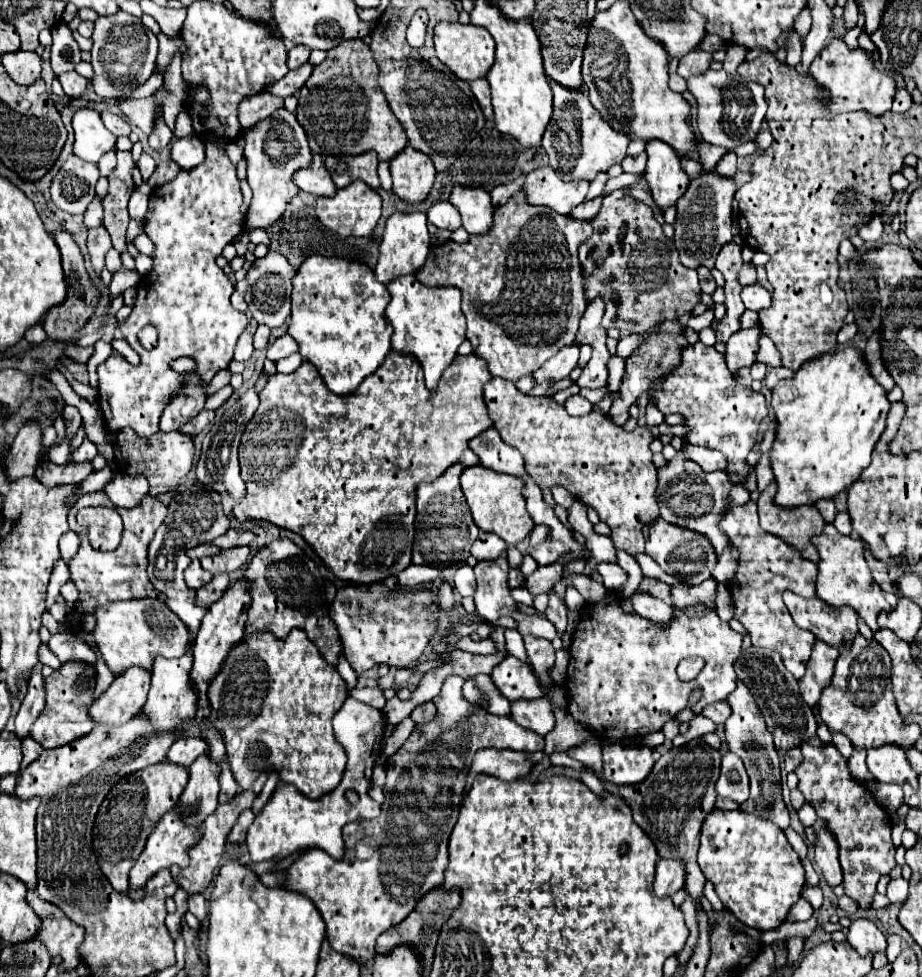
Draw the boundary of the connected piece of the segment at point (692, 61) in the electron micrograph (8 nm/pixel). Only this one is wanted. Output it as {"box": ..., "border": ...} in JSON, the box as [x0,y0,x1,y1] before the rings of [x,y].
{"box":[678,51,712,79],"border":[[[704,51],[688,53],[686,57],[680,59],[678,75],[682,75],[684,79],[688,79],[688,77],[692,77],[692,75],[704,73],[704,71],[710,69],[710,61],[712,61],[712,55],[710,55],[710,53],[704,53]]]}

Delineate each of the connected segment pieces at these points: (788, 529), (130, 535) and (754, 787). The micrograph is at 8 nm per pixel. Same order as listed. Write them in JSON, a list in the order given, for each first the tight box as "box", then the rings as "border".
[{"box":[758,481,824,563],"border":[[[772,481],[768,489],[762,491],[758,497],[760,527],[796,545],[806,559],[818,563],[818,551],[814,549],[810,537],[822,533],[824,529],[824,519],[820,511],[816,509],[816,505],[782,509],[780,505],[774,505],[774,491],[776,491],[776,483]]]},{"box":[68,491,168,627],"border":[[[96,491],[96,493],[86,493],[84,497],[80,497],[68,515],[68,523],[72,529],[72,517],[78,513],[78,509],[86,507],[86,505],[102,505],[102,507],[112,507],[120,513],[122,521],[124,521],[124,533],[122,533],[122,541],[114,551],[94,551],[88,539],[82,539],[82,545],[78,549],[78,553],[70,559],[68,567],[70,567],[70,577],[76,585],[76,589],[80,591],[80,597],[74,605],[74,613],[72,617],[68,617],[68,621],[78,627],[80,617],[84,613],[94,613],[94,609],[98,605],[104,605],[106,601],[120,601],[120,599],[142,599],[142,597],[152,597],[152,599],[162,599],[162,593],[158,593],[154,589],[154,585],[148,579],[146,573],[146,557],[148,557],[148,545],[154,539],[156,529],[166,521],[168,517],[168,507],[154,495],[146,493],[146,497],[142,497],[142,505],[136,505],[134,509],[118,509],[114,507],[114,503],[106,497],[104,491]]]},{"box":[724,681,790,829],"border":[[[738,681],[738,687],[734,693],[730,693],[728,703],[732,707],[732,715],[726,719],[724,729],[726,729],[726,743],[730,747],[730,751],[734,755],[738,755],[748,771],[750,777],[750,799],[744,801],[738,809],[752,813],[756,817],[764,817],[768,821],[772,821],[774,825],[778,825],[780,829],[786,829],[790,825],[790,815],[788,809],[782,801],[782,785],[780,785],[780,759],[772,741],[772,733],[766,729],[764,717],[754,701],[754,697],[750,697],[748,689],[742,685],[742,681]]]}]

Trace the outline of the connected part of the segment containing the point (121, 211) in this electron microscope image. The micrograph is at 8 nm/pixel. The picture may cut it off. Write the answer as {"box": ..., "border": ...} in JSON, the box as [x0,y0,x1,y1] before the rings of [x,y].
{"box":[102,151,134,251],"border":[[[116,151],[118,165],[116,169],[108,175],[110,189],[106,199],[102,201],[104,207],[104,227],[108,229],[112,237],[112,245],[116,251],[126,251],[126,229],[128,229],[128,199],[134,191],[134,181],[132,181],[132,153],[130,151]]]}

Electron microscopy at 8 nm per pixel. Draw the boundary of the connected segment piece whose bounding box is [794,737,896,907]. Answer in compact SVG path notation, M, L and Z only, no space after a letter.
M812 737L802 745L802 763L796 767L800 779L798 789L804 793L806 801L816 809L818 817L826 821L826 827L834 833L840 845L840 865L844 871L844 889L860 907L870 907L876 893L876 883L882 875L888 875L894 867L894 843L890 839L892 823L882 805L876 803L874 795L860 785L848 769L846 757L832 743L822 743L818 737Z

